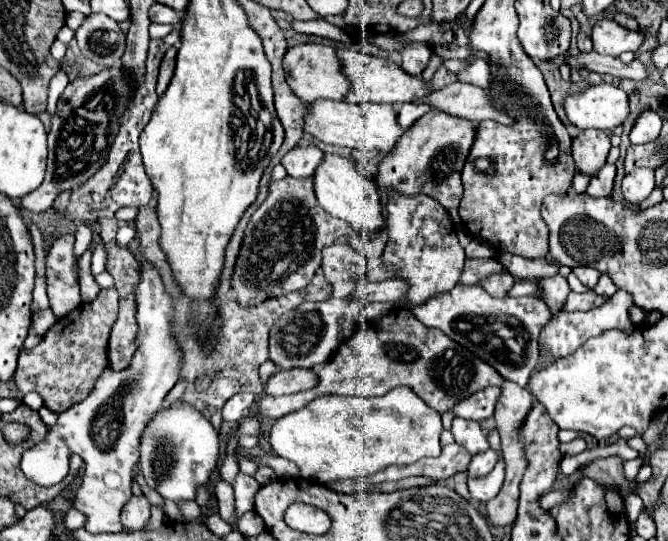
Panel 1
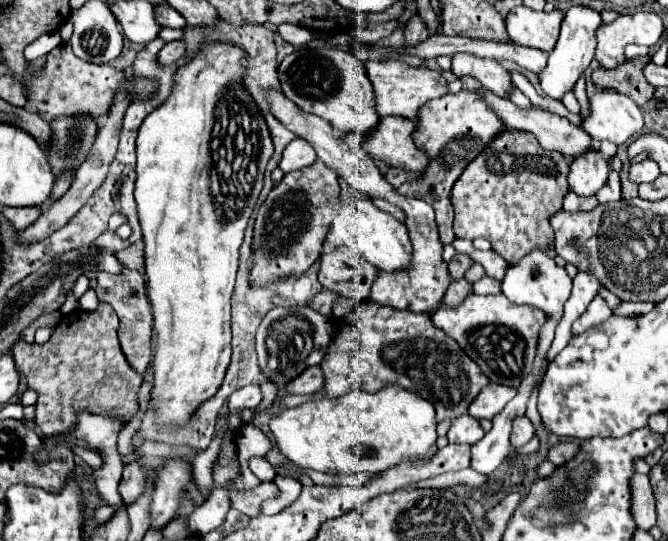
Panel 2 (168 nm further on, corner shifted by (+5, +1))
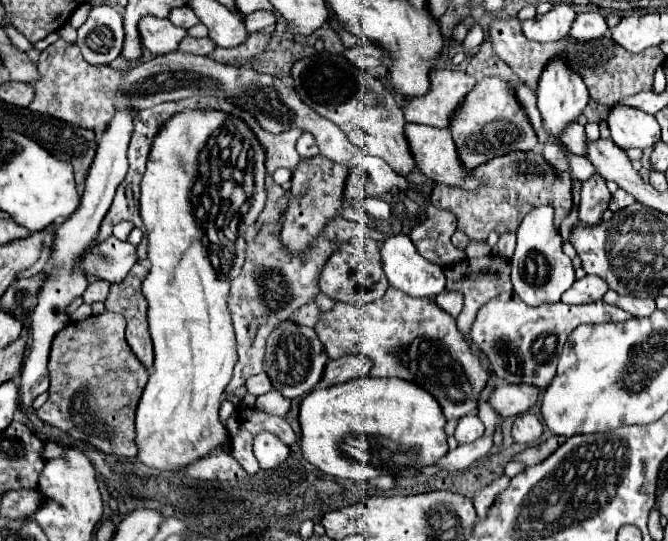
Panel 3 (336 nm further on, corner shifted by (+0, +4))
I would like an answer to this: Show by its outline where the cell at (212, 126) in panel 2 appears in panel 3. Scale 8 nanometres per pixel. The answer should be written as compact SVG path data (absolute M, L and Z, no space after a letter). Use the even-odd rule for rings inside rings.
M191 110L191 112L181 112L175 114L163 128L161 132L155 136L155 142L151 146L151 154L147 160L147 172L143 176L141 182L141 218L143 224L147 228L147 236L149 236L149 260L151 260L151 272L143 282L143 294L149 302L149 332L151 332L151 340L155 346L155 364L149 376L149 382L145 386L145 392L141 396L141 402L137 406L137 436L135 436L135 444L139 448L137 458L148 467L154 469L168 469L171 472L178 473L181 469L185 470L189 464L209 456L213 450L223 448L223 444L227 444L227 430L223 426L223 422L219 420L219 406L221 406L221 398L225 394L225 388L231 380L233 374L233 366L237 362L237 352L235 352L235 334L233 334L233 326L231 326L231 316L227 312L227 292L231 286L231 280L239 276L241 268L243 268L243 260L245 260L245 234L247 228L257 220L259 212L265 206L265 152L259 144L259 140L255 138L255 134L245 126L243 120L217 112L217 110Z

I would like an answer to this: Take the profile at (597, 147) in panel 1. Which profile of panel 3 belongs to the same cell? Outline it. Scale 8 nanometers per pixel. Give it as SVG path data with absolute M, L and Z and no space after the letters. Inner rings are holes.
M593 176L591 180L583 182L581 202L577 208L579 222L583 222L585 226L601 224L603 212L609 208L609 202L611 202L611 192L607 190L607 184L601 176Z

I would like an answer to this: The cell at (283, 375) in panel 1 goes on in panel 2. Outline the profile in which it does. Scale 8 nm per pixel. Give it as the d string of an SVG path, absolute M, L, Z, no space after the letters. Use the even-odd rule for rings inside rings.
M308 367L306 371L302 371L302 375L298 375L298 379L292 379L286 385L288 393L316 393L320 391L324 385L324 375L320 367Z

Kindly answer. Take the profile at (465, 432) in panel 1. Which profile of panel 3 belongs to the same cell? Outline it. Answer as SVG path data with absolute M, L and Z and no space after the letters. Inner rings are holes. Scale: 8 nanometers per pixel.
M469 414L469 416L465 416L465 418L459 420L457 430L455 430L455 440L459 444L473 442L479 436L483 436L483 422L475 414Z

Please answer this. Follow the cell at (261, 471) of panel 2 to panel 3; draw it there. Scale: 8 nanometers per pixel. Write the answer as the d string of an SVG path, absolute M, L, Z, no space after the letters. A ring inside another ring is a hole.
M259 432L253 440L253 452L255 452L255 458L259 460L261 468L267 470L267 468L275 468L281 462L285 462L291 448L287 444L283 444L279 440L279 436L275 436L271 432Z

